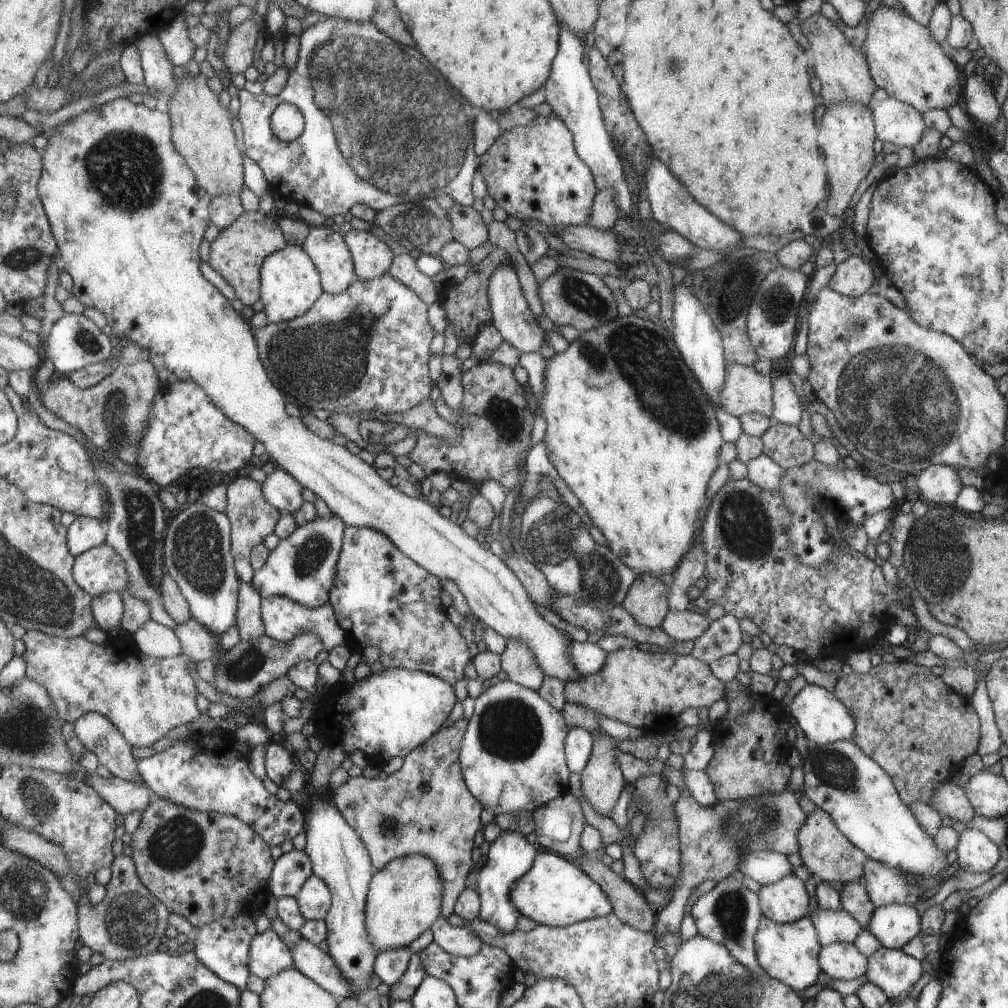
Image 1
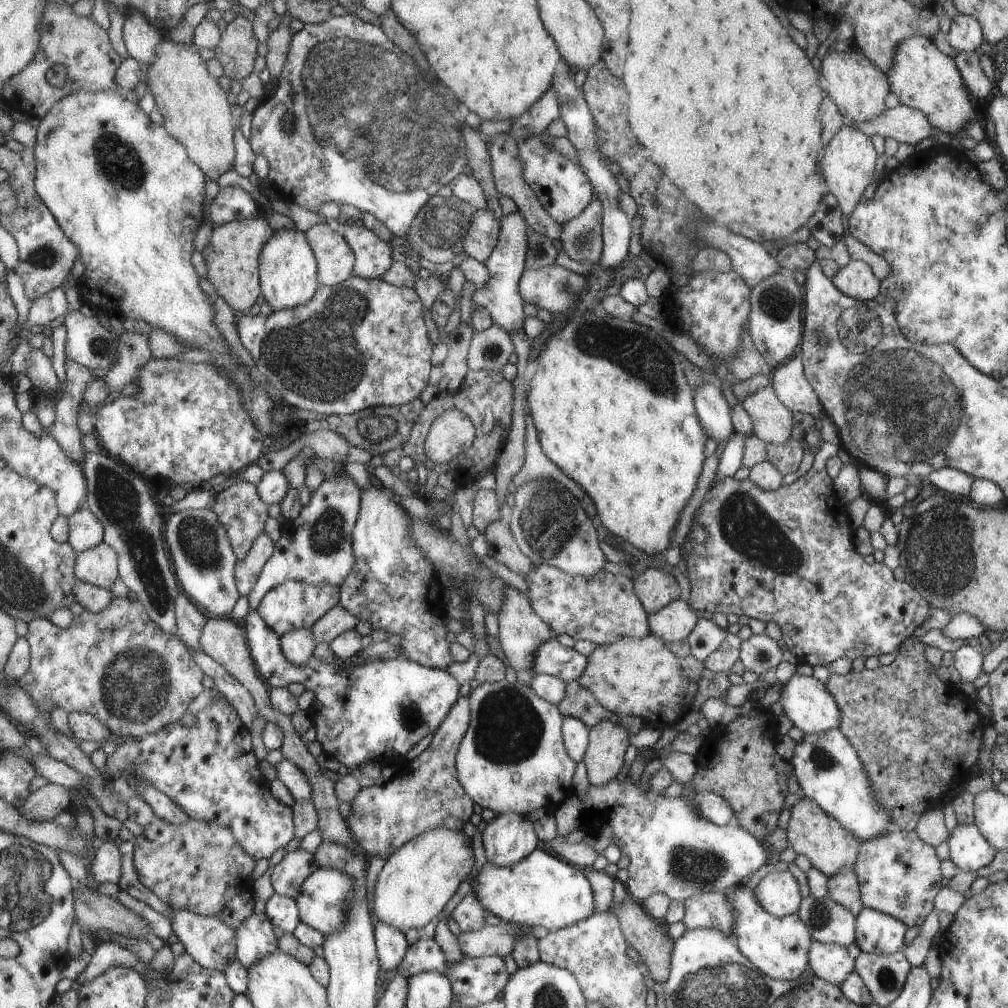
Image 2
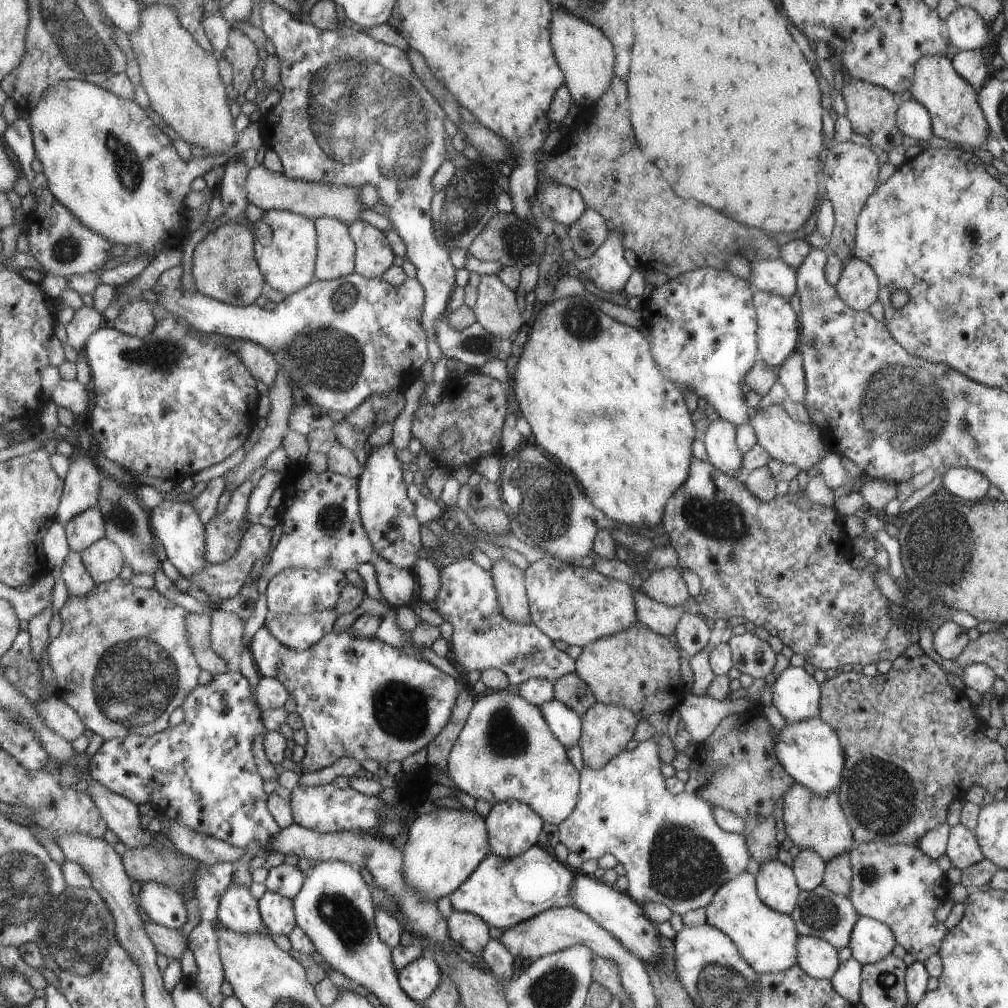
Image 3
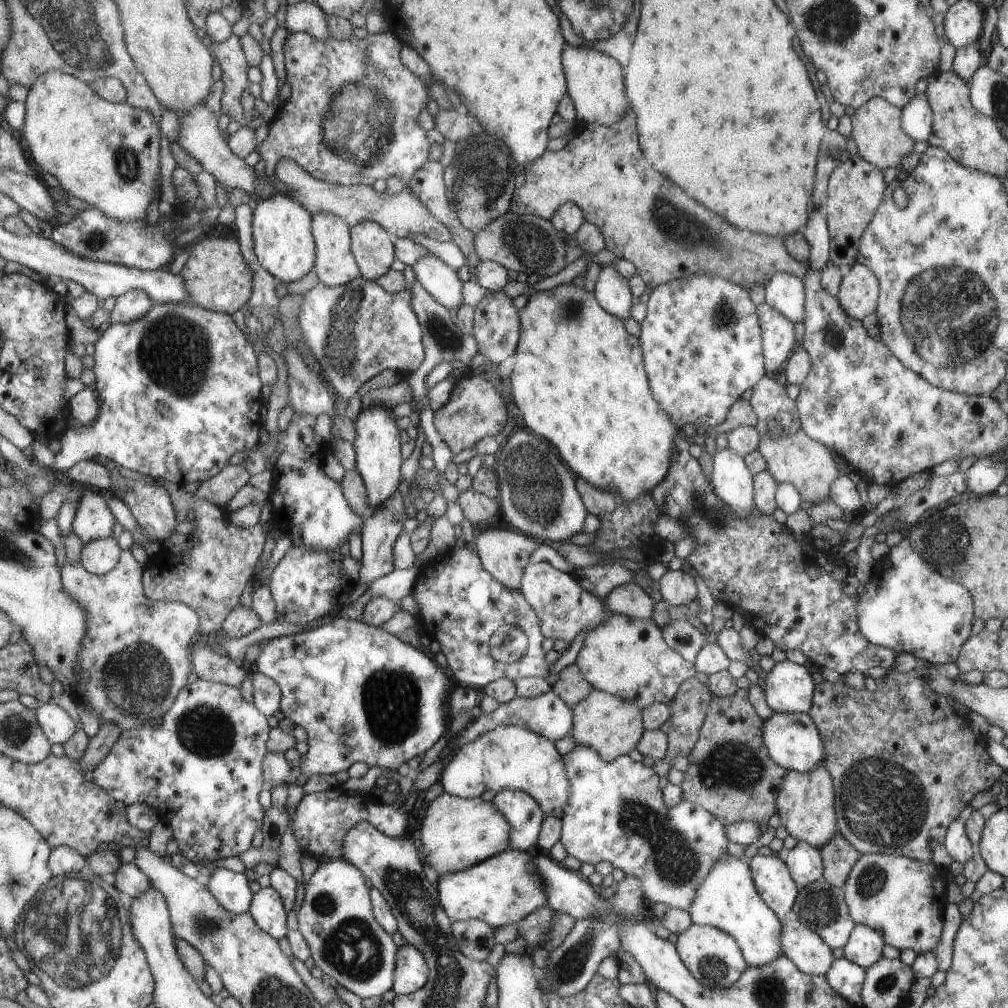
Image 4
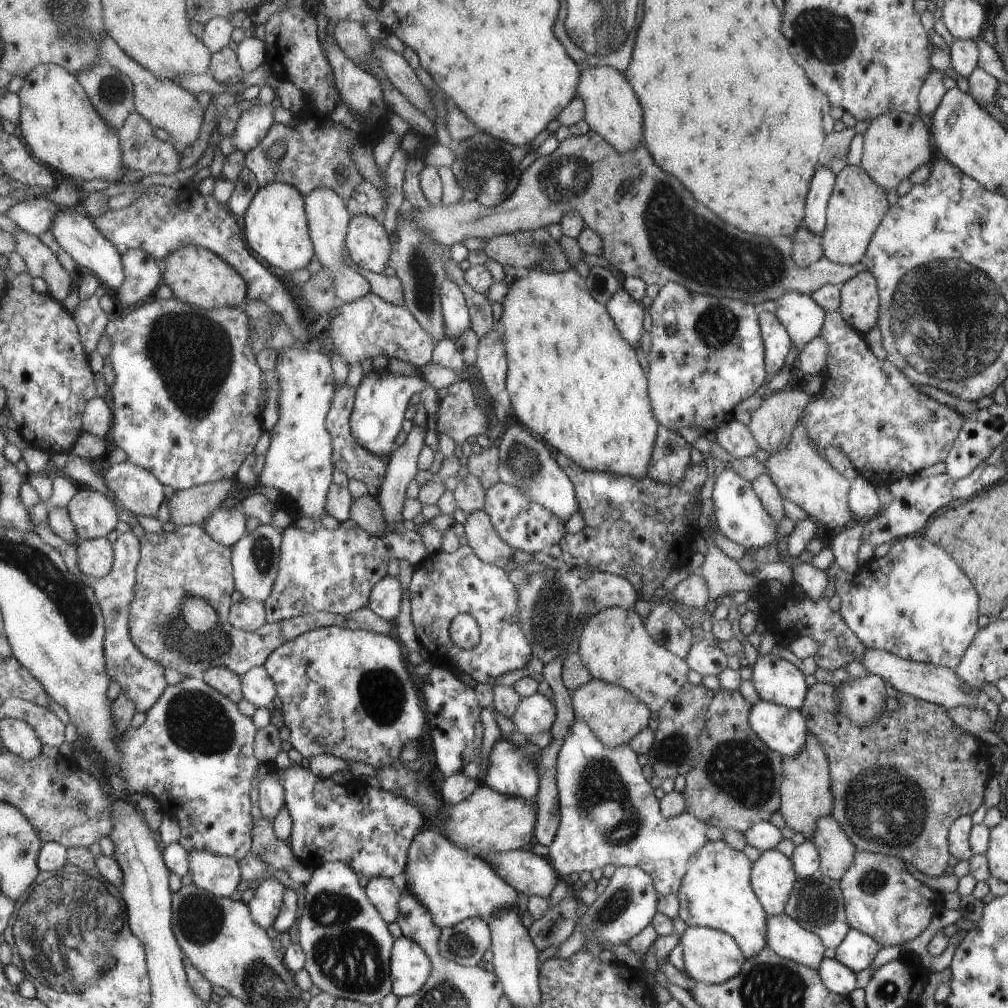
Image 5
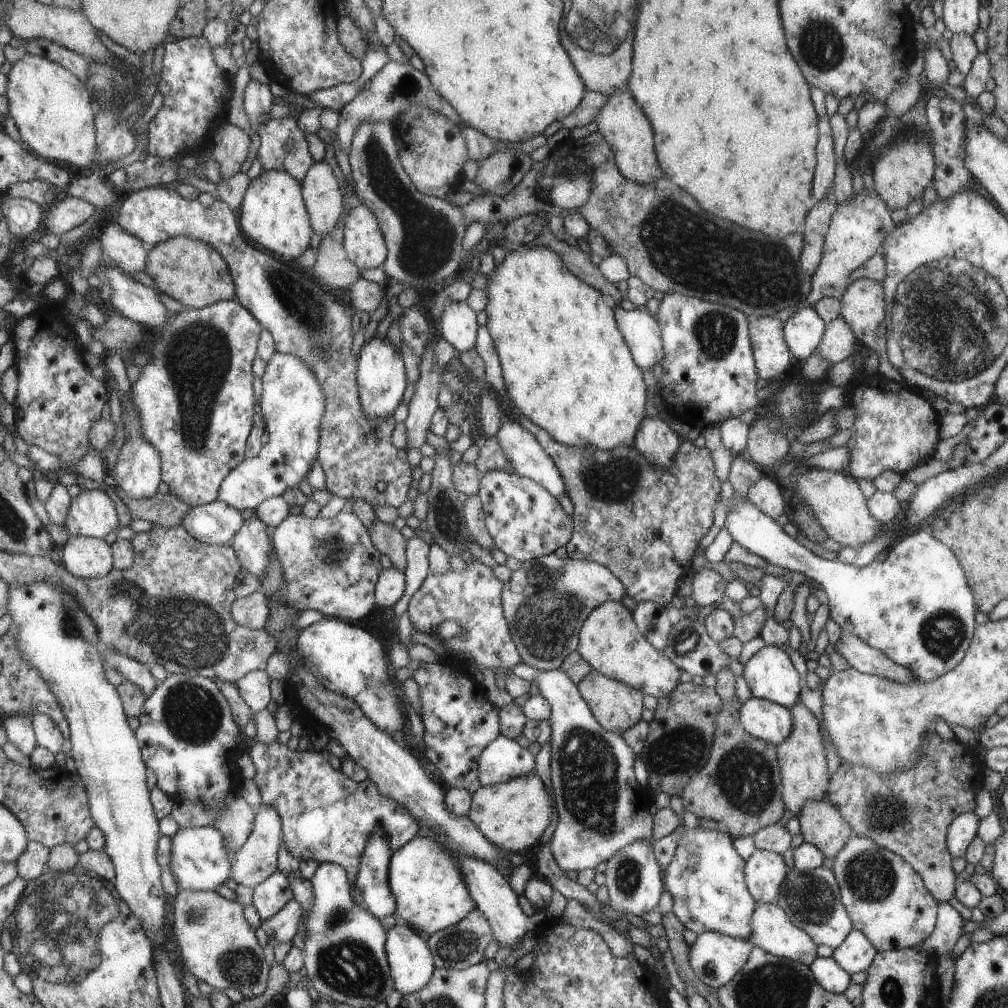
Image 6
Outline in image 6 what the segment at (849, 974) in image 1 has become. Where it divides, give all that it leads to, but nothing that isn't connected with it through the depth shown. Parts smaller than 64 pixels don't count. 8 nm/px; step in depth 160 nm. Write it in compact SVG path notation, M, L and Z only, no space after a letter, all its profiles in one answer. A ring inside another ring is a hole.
M774 902L757 904L750 916L751 944L776 957L809 966L814 962L816 944L806 932L791 924Z

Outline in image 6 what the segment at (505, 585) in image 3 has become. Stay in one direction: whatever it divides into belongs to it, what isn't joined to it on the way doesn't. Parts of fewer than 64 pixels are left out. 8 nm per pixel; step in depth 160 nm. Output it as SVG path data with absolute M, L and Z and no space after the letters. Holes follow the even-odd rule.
M479 495L470 496L464 501L464 505L467 529L474 541L488 552L497 548L486 523L487 513L481 497Z

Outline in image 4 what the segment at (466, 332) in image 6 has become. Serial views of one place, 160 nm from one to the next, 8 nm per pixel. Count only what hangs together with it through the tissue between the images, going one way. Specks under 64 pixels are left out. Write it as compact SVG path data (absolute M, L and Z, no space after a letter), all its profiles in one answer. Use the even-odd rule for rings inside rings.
M432 254L414 264L418 282L448 309L457 312L464 304L463 282L457 269Z

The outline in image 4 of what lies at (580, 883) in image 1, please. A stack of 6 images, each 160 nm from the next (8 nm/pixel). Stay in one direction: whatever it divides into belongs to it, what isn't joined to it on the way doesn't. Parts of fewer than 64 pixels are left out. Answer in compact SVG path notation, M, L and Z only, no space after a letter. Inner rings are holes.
M510 848L465 870L439 874L437 882L441 906L452 922L481 919L494 929L520 924L536 908L547 906L544 880L538 874L534 856Z

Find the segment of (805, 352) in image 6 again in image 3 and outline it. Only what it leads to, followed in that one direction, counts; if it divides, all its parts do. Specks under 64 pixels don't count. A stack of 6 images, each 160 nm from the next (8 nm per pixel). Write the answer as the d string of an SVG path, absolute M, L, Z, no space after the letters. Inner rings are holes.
M753 259L750 284L753 290L771 293L789 301L796 291L794 270L781 259Z

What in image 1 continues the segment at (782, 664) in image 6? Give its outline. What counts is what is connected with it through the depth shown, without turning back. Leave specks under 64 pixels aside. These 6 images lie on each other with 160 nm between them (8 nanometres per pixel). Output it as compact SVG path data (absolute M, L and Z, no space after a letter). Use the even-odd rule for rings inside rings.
M805 683L794 695L789 717L795 722L800 737L813 740L817 746L841 739L850 740L854 734L854 719L846 705L832 691L813 683Z

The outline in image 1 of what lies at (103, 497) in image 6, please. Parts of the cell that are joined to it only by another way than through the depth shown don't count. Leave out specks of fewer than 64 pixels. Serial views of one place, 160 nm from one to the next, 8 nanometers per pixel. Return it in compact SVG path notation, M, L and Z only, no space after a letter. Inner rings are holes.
M81 515L68 527L68 545L78 557L93 547L106 542L109 525L107 520Z

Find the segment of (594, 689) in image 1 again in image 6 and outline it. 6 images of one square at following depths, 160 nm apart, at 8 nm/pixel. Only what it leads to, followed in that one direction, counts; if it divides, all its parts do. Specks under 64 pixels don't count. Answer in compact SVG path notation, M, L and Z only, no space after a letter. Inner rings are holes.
M605 601L595 607L578 632L579 647L576 651L589 664L605 676L623 681L643 694L655 698L669 695L678 683L679 670L674 661L669 660L660 650L651 646L650 642L637 630L630 610L619 601Z

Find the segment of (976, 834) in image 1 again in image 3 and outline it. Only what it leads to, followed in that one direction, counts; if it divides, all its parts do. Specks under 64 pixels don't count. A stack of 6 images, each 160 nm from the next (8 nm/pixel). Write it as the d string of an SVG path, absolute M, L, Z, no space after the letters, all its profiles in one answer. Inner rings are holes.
M960 822L949 829L945 854L953 867L963 870L984 856L979 848L977 837Z

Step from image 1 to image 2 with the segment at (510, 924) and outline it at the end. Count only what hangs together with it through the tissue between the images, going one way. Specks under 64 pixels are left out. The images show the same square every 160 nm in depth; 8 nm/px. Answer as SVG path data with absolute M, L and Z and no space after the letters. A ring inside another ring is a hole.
M509 811L496 814L483 831L483 847L487 862L511 866L529 856L539 846L540 838L529 816Z

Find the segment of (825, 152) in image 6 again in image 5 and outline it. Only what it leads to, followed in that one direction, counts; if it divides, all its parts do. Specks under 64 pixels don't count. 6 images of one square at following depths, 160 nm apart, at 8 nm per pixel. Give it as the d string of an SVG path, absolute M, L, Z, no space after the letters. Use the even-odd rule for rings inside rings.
M818 165L806 194L805 218L801 226L819 235L826 226L826 206L834 188L836 174L826 166Z

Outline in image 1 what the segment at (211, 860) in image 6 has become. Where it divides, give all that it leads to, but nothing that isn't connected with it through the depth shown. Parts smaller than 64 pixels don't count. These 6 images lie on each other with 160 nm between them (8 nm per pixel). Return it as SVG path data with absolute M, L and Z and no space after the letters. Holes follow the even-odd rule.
M273 927L256 934L250 948L252 974L266 981L290 966L294 966L294 952Z

